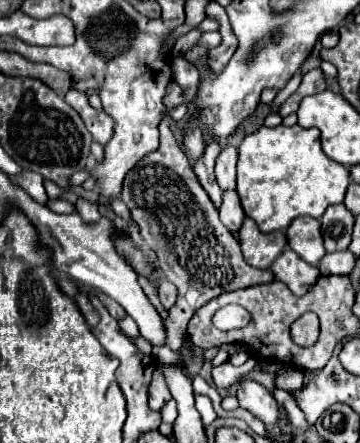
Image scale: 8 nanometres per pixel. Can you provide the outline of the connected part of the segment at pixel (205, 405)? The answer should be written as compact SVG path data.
M197 395L195 399L197 399L197 409L199 409L201 417L203 417L203 425L211 425L217 415L215 415L215 411L213 411L209 399L205 399L205 397L201 397L201 395Z

